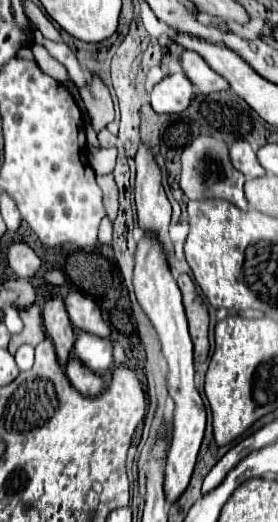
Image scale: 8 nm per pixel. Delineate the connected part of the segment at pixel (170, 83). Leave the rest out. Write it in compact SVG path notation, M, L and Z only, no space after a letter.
M180 71L164 77L158 85L154 85L150 91L150 105L156 113L180 113L190 105L192 97L192 83Z

